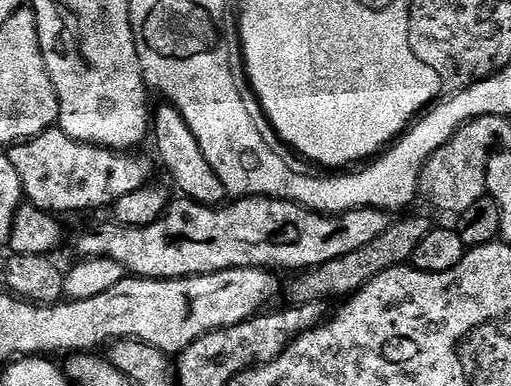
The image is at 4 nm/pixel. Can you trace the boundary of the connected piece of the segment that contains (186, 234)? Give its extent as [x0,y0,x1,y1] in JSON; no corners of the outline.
[77,196,391,278]

